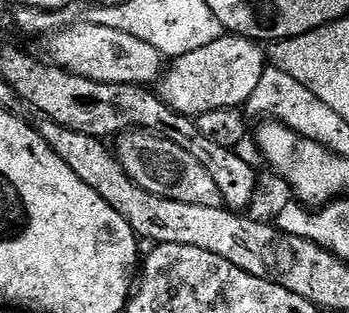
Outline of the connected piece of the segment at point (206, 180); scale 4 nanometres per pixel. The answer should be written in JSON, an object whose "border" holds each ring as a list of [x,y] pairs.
{"border":[[[123,132],[113,142],[112,153],[122,171],[144,192],[164,200],[178,200],[180,204],[198,204],[208,208],[223,205],[220,189],[208,170],[172,140],[147,132]]]}

